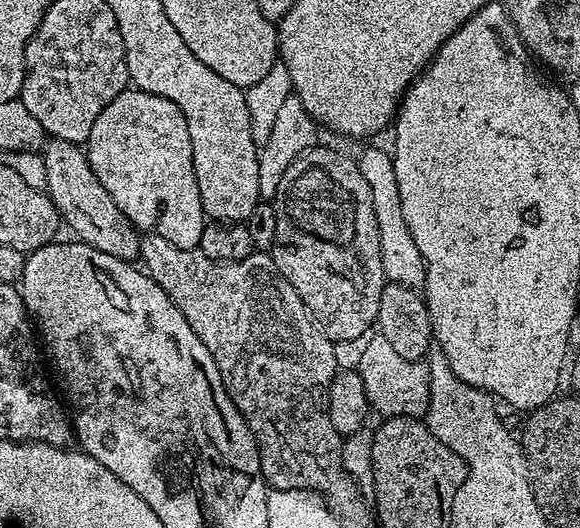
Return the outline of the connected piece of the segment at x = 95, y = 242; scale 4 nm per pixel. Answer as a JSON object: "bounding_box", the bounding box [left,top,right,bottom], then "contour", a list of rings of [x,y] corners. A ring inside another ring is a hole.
{"bounding_box":[42,139,141,261],"contour":[[[49,139],[43,145],[42,155],[46,166],[46,191],[60,212],[60,219],[73,232],[75,239],[89,244],[102,254],[110,254],[119,260],[135,261],[140,255],[141,233],[114,206],[114,198],[106,194],[106,186],[98,182],[98,174],[88,161],[87,151],[79,144],[65,140]]]}

